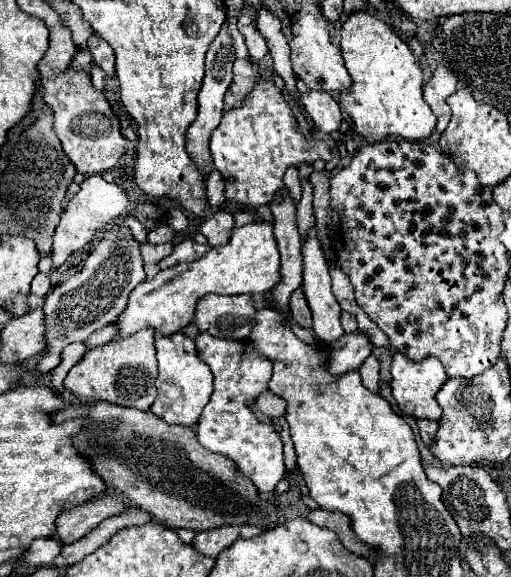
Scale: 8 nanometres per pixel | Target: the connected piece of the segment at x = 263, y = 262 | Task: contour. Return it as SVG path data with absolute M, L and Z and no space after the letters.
M252 222L232 230L232 238L224 246L210 248L200 260L160 270L154 278L142 282L130 294L128 306L118 316L120 336L126 338L142 328L154 328L162 334L180 332L194 320L194 308L204 294L252 294L262 296L270 292L280 276L280 254L270 222Z

